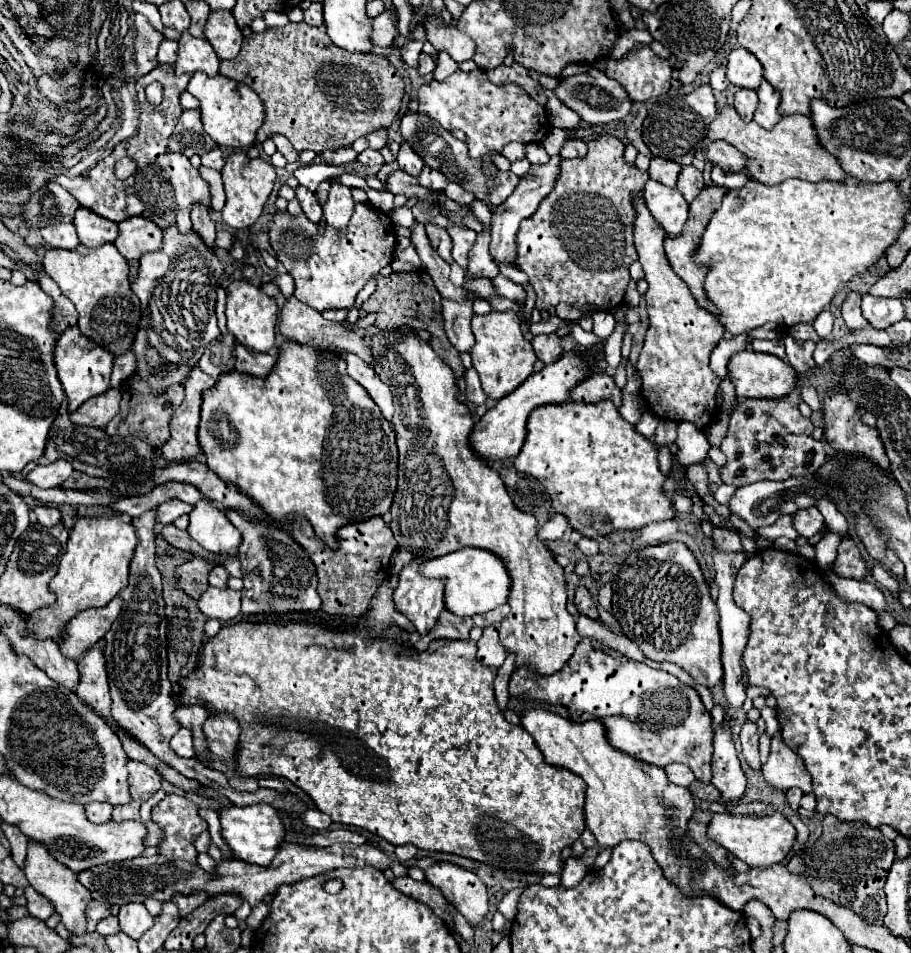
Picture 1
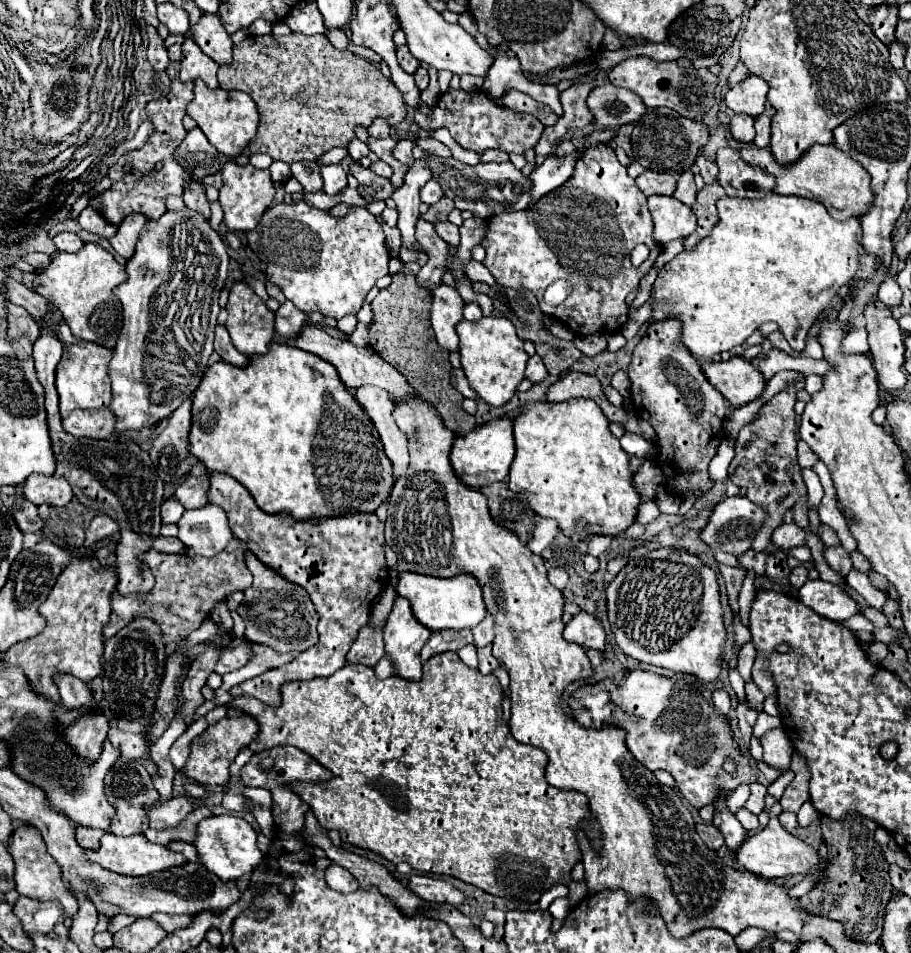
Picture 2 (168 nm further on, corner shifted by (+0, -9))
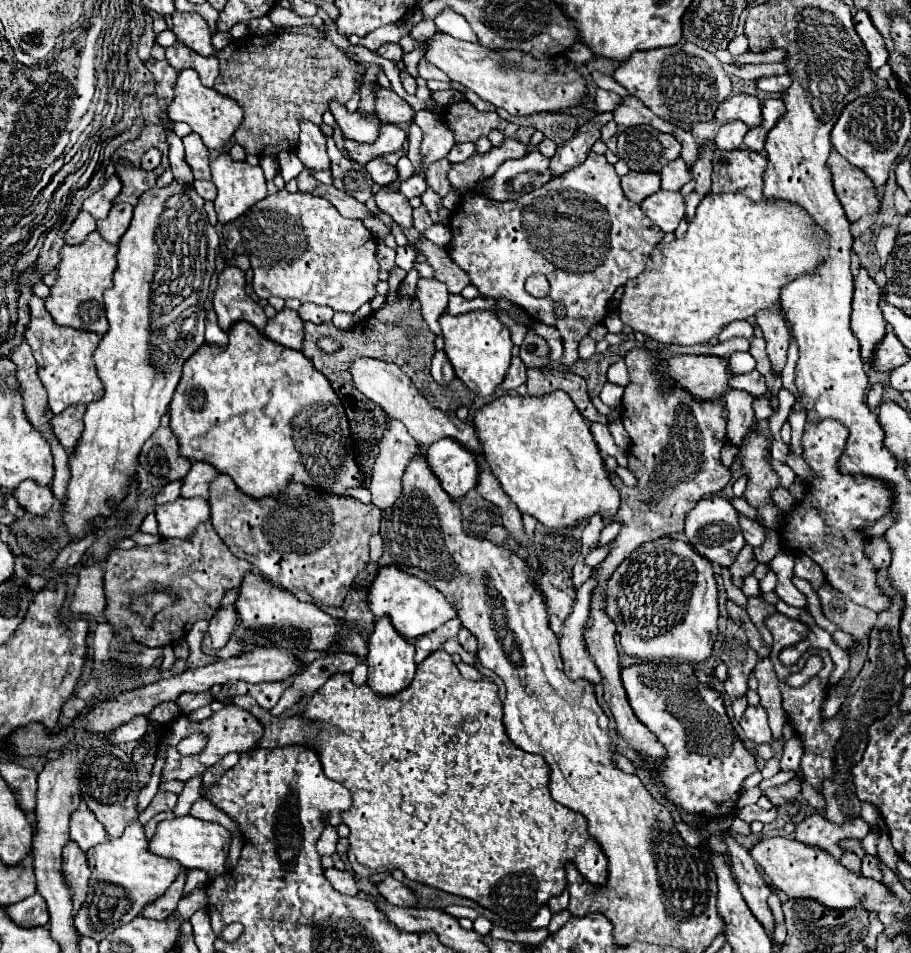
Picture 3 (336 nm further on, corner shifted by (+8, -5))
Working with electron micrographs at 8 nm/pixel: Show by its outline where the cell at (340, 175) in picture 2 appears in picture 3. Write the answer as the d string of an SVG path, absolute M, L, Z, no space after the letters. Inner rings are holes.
M314 123L300 125L300 147L296 149L296 155L312 171L330 171L326 137Z

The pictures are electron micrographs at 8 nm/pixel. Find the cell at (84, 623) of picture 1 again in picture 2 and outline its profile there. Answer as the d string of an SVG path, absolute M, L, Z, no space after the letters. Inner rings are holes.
M232 539L228 543L228 547L220 555L216 555L216 557L192 555L192 551L172 553L172 555L160 553L160 551L154 551L154 549L146 551L140 557L140 561L146 563L150 569L154 569L156 583L154 583L150 595L148 593L144 593L144 595L120 595L118 591L112 593L112 615L110 615L108 625L104 627L104 639L116 635L122 629L122 625L126 627L136 617L150 617L152 621L158 623L158 627L160 627L160 631L164 635L164 641L180 641L182 637L186 637L188 633L192 633L194 629L198 629L204 623L204 619L210 617L210 613L216 607L216 603L226 601L226 597L230 593L234 593L234 591L246 591L252 585L252 575L250 575L246 563L244 563L244 553L246 553L246 547L244 547L244 543L240 543L240 539Z

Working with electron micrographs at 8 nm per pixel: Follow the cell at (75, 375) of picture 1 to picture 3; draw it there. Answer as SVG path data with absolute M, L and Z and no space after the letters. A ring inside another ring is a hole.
M36 295L30 297L30 321L26 325L26 339L38 361L38 377L48 391L48 407L52 413L62 413L72 403L92 403L102 397L102 383L96 375L92 353L96 351L100 337L90 331L76 331L58 325L48 315L44 301Z

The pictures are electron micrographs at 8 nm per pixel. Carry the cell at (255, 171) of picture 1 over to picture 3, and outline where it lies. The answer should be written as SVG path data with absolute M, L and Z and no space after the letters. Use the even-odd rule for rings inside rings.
M222 153L210 163L210 169L212 169L212 181L218 189L218 197L214 199L214 205L216 205L216 213L218 213L220 223L228 223L228 221L238 219L254 203L258 203L260 199L264 199L268 195L266 193L266 179L264 179L262 169L258 165L252 167L246 161L230 161L230 155Z

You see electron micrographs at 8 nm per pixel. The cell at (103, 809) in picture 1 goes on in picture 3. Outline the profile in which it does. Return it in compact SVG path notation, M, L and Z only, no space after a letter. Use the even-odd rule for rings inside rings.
M68 841L64 847L64 871L68 871L68 883L72 883L72 889L76 891L76 909L80 909L88 893L90 865L86 853L78 847L76 841Z

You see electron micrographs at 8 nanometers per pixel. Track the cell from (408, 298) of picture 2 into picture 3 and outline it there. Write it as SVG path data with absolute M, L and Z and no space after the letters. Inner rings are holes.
M394 267L390 271L390 277L388 277L390 291L386 295L384 305L380 309L376 309L366 321L356 323L352 329L342 330L336 328L330 321L322 323L322 325L314 325L310 321L304 321L304 349L302 349L302 353L314 363L314 367L320 373L326 375L326 379L332 383L334 391L338 393L340 401L344 403L346 415L350 419L354 443L356 443L356 453L360 455L360 467L364 467L366 475L372 473L372 463L376 459L376 447L378 447L382 429L376 429L376 413L360 413L360 393L352 391L354 387L352 387L352 379L348 375L348 363L352 359L356 359L356 357L374 357L374 359L384 359L384 361L396 363L412 379L412 383L416 387L420 387L422 395L434 407L438 407L442 411L456 411L458 405L460 405L456 397L448 397L448 395L454 395L454 391L448 389L448 387L438 385L430 375L430 361L432 361L432 357L436 353L436 347L434 347L436 335L424 323L424 319L420 315L420 303L416 303L418 299L416 297L402 297L398 293L400 283L404 281L404 277L406 277L406 271L402 267ZM322 337L330 337L330 339L338 341L340 349L336 353L324 353L318 347L318 339L322 339Z

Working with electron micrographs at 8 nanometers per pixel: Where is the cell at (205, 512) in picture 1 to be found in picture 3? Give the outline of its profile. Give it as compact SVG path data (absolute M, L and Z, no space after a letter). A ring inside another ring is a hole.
M178 497L174 503L156 507L156 517L164 539L188 539L200 523L210 519L210 505L204 499Z

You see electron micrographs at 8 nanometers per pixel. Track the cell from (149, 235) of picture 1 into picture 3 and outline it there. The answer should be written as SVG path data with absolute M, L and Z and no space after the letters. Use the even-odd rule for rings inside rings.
M114 203L108 217L98 223L98 233L112 245L118 245L122 235L126 233L130 219L132 219L132 205L130 203Z

